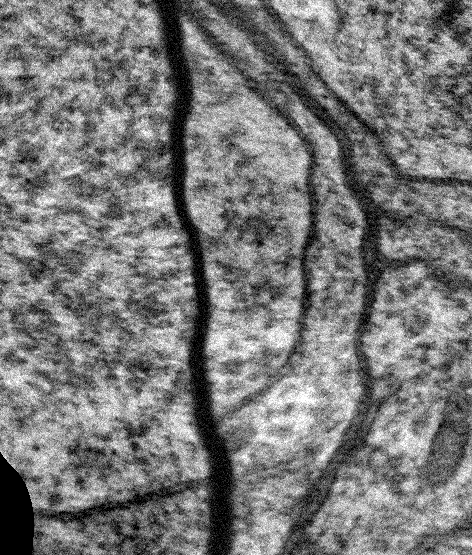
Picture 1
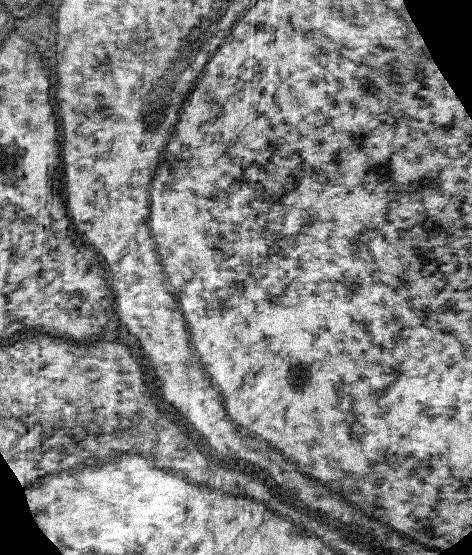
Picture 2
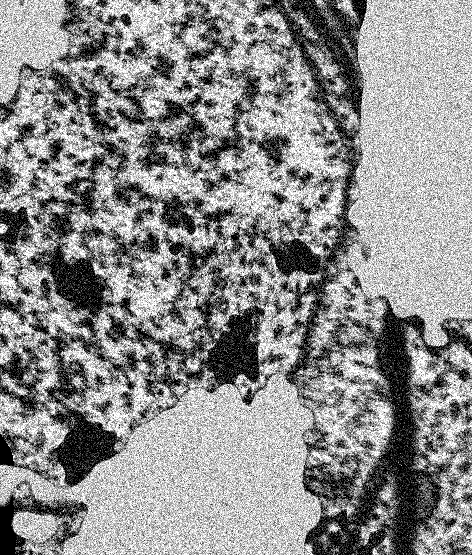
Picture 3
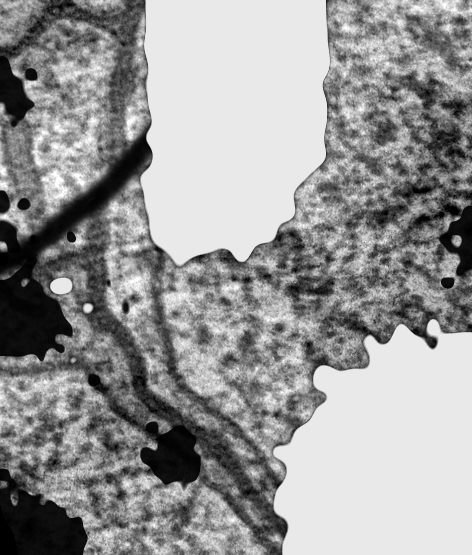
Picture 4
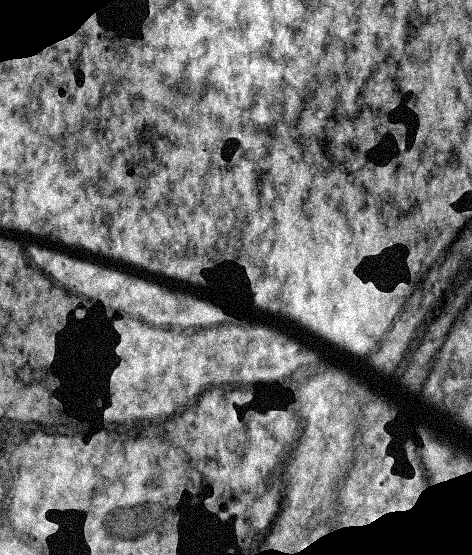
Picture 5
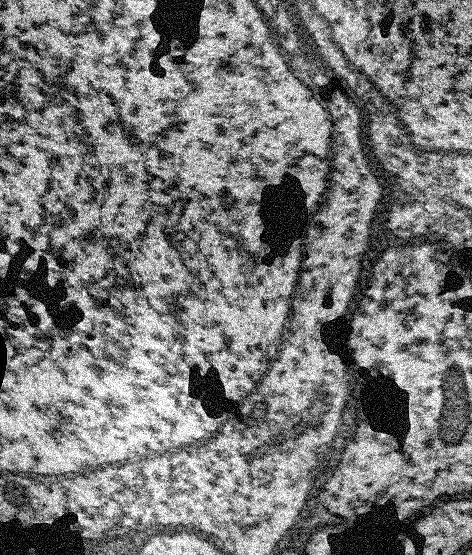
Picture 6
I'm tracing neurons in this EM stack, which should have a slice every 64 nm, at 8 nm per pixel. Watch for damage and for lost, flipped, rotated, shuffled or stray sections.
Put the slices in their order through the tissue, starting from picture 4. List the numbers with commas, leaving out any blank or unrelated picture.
4, 6, 1, 5, 3, 2

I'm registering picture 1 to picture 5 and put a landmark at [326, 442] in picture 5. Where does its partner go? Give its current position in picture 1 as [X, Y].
[438, 245]

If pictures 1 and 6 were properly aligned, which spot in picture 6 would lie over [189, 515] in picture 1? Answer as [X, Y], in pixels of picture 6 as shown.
[164, 479]

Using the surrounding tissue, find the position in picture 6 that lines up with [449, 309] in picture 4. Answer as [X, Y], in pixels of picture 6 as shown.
[40, 125]

